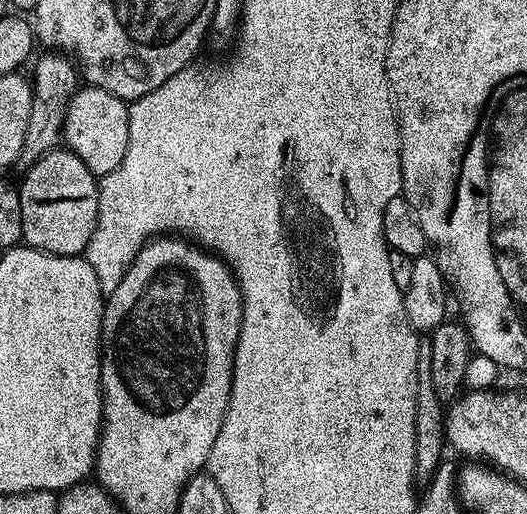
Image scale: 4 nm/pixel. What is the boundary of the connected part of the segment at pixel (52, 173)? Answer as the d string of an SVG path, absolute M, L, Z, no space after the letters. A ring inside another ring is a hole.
M50 151L41 156L29 169L25 170L23 181L20 181L20 211L24 215L23 242L31 249L49 253L56 257L77 257L85 254L86 245L94 234L96 206L98 203L98 186L93 173L82 166L81 161L69 152Z

